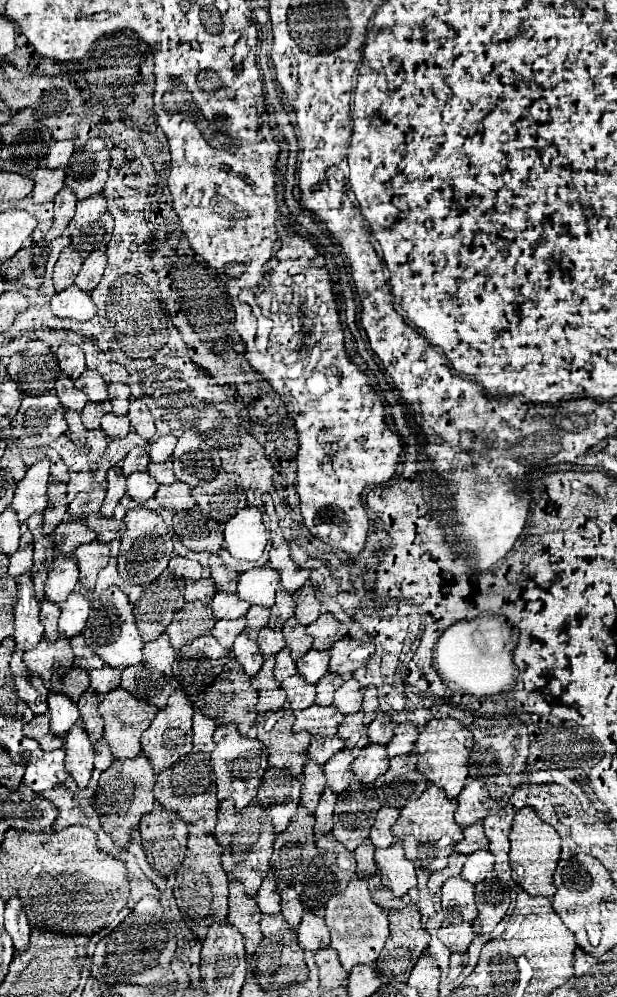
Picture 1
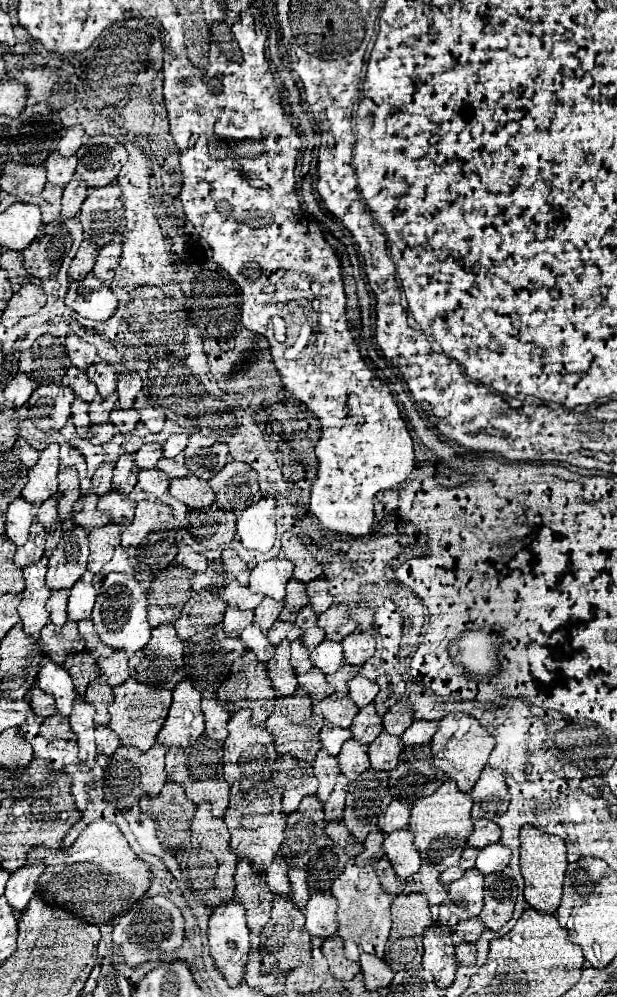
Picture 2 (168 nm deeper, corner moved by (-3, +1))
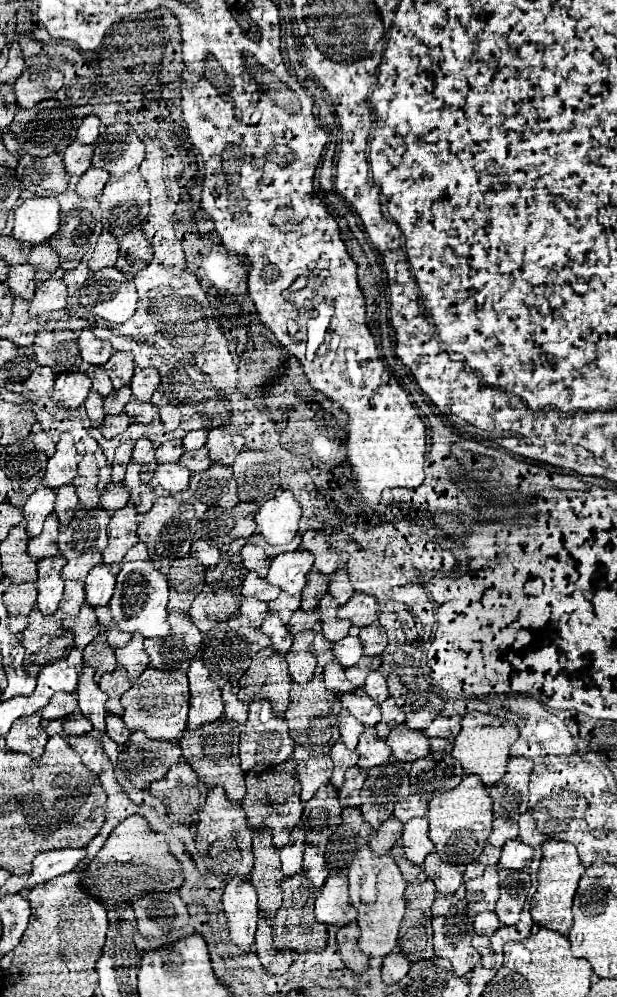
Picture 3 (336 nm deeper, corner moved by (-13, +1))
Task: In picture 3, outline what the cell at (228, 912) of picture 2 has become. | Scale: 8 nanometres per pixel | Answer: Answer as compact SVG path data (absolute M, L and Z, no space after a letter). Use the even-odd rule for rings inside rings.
M233 877L223 891L223 913L227 917L229 939L241 951L249 949L255 941L257 929L257 903L255 889L247 879Z

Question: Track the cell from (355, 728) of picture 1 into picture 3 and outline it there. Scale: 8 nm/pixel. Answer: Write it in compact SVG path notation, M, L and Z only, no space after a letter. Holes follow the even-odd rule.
M389 697L387 701L383 701L383 703L381 703L381 715L383 715L383 717L381 717L381 721L375 725L375 729L377 729L377 735L379 735L381 739L387 739L389 731L403 723L405 713L403 713L403 709L401 709L401 707L397 707L395 699L393 699L393 697Z

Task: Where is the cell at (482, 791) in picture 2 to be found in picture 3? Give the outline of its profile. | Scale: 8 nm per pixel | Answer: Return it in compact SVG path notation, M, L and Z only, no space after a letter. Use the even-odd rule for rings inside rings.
M525 757L509 759L507 773L489 791L495 817L515 817L527 811L527 801L529 801L527 783L531 767L533 763Z

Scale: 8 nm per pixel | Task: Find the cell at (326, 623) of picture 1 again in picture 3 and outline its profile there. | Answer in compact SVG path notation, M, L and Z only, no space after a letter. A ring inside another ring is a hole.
M355 593L343 607L339 607L339 613L337 613L339 619L351 621L351 625L359 629L375 623L379 615L381 615L381 607L375 601L375 597L363 595L363 593Z

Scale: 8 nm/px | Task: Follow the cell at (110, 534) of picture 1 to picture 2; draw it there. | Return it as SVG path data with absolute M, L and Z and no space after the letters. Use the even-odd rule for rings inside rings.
M111 489L107 495L99 499L99 511L111 513L111 521L117 525L127 525L127 519L133 521L133 505L131 499L117 489Z

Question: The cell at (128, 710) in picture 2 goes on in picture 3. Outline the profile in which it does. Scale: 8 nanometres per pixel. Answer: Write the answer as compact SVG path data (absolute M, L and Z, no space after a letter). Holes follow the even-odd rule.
M147 667L141 677L135 679L131 689L121 697L121 705L125 709L123 723L129 731L143 731L149 739L175 739L187 721L189 709L189 685L187 673L161 673L157 669Z

